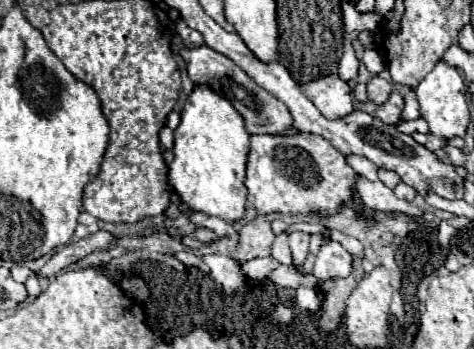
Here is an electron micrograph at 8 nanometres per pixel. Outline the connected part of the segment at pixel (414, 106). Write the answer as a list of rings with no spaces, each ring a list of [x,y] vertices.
[[[410,89],[410,93],[406,93],[406,97],[404,97],[404,109],[402,111],[402,119],[400,119],[400,123],[404,123],[404,121],[412,121],[419,117],[419,104],[418,101],[416,101],[416,97],[414,97],[414,91]]]

